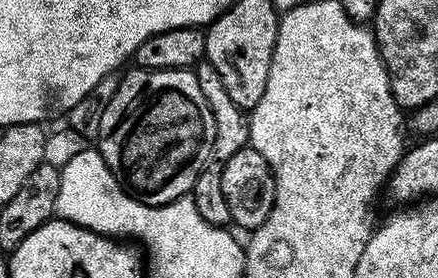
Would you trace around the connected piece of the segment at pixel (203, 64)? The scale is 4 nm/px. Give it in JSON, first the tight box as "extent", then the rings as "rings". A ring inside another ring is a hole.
{"extent":[191,61,249,227],"rings":[[[200,61],[195,67],[195,72],[199,79],[199,87],[207,99],[207,107],[211,107],[211,115],[215,119],[215,143],[213,144],[213,155],[203,167],[191,196],[195,207],[199,207],[199,215],[203,215],[208,225],[225,227],[230,224],[230,219],[227,199],[223,199],[221,166],[227,159],[231,159],[231,155],[235,155],[235,151],[249,145],[249,119],[246,110],[240,109],[231,99],[231,95],[227,95],[219,71],[215,71],[215,67],[211,67],[209,61]]]}

